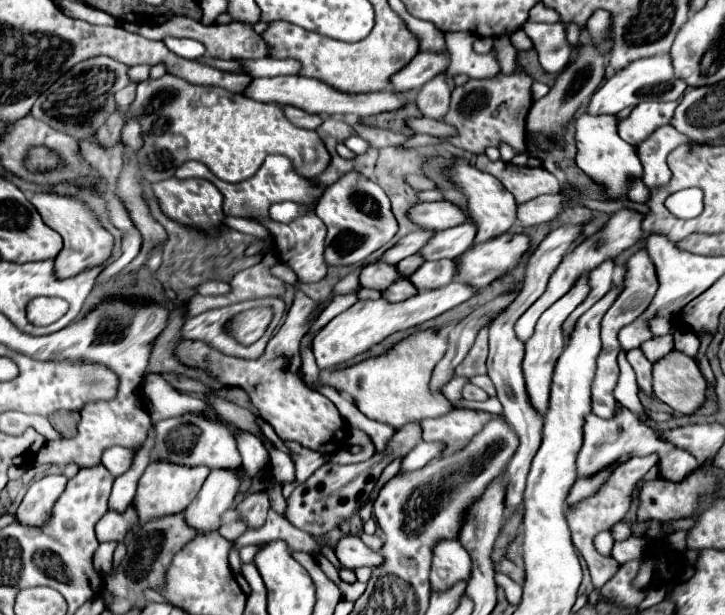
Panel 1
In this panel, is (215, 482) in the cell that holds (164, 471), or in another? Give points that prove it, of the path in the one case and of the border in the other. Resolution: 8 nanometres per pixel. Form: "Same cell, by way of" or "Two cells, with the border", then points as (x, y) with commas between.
Two cells, with the border (184, 512), (186, 507), (190, 505), (200, 492), (201, 486), (211, 470)

